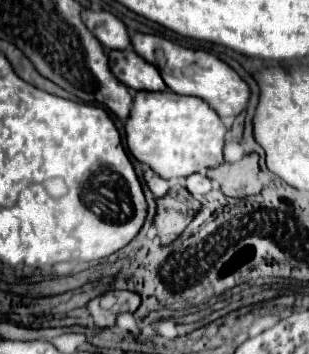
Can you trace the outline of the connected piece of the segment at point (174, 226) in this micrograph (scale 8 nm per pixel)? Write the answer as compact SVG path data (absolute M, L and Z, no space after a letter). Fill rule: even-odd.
M175 186L167 192L167 196L157 200L157 216L155 226L161 238L161 244L171 244L181 236L181 232L189 226L195 214L201 210L201 204L181 186Z

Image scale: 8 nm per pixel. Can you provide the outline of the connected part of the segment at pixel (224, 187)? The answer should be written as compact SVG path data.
M247 154L243 160L233 162L233 164L221 164L217 168L211 168L207 176L213 182L219 182L219 188L223 194L231 198L243 198L243 196L253 196L263 190L263 184L259 180L259 156L257 154Z

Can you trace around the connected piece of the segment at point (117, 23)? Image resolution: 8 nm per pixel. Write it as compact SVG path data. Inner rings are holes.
M83 10L83 22L107 50L127 50L131 46L127 26L111 12Z

